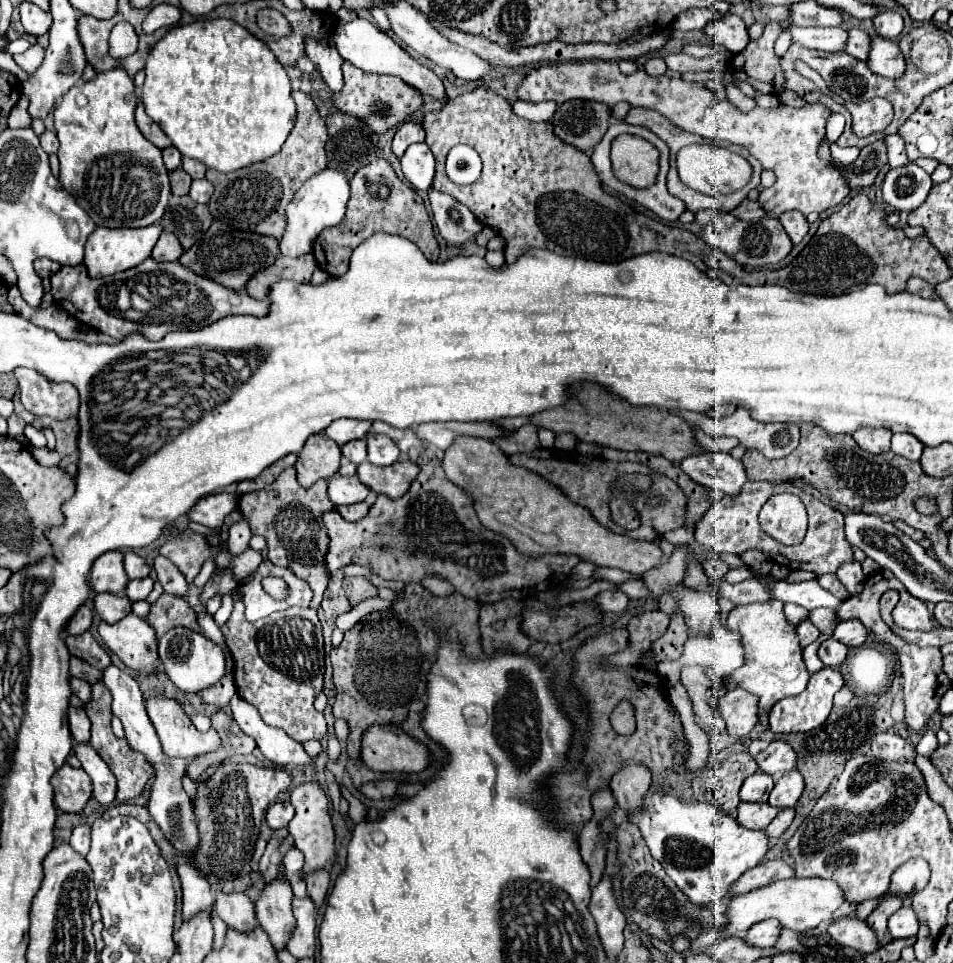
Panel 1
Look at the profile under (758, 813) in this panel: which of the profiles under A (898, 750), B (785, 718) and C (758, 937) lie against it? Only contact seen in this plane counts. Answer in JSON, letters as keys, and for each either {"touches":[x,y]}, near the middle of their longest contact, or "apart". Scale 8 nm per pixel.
{"A":"apart","B":"apart","C":"apart"}

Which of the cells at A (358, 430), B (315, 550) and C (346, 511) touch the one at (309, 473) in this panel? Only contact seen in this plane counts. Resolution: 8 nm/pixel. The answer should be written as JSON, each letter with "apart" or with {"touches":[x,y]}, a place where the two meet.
{"A":{"touches":[331,438]},"B":{"touches":[305,486]},"C":"apart"}

